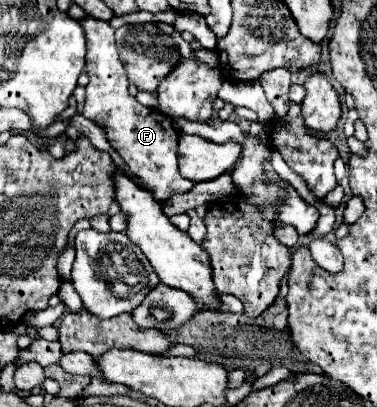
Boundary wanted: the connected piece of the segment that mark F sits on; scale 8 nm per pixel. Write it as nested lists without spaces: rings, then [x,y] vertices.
[[[87,18],[81,24],[87,36],[87,74],[89,74],[83,116],[93,120],[95,124],[109,128],[107,130],[109,144],[125,160],[133,176],[155,196],[155,200],[165,202],[171,196],[189,192],[193,188],[193,182],[183,178],[177,168],[179,132],[175,132],[173,120],[157,110],[139,104],[129,94],[127,74],[115,48],[113,38],[115,30],[111,28],[111,24],[97,18]]]

